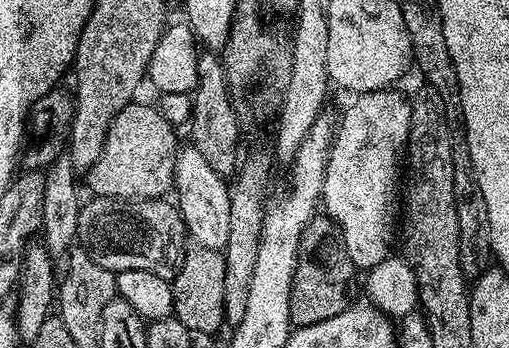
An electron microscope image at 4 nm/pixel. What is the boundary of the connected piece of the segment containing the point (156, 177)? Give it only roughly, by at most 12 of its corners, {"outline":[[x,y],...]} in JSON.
{"outline":[[126,104],[85,173],[95,198],[157,200],[175,186],[175,132]]}

